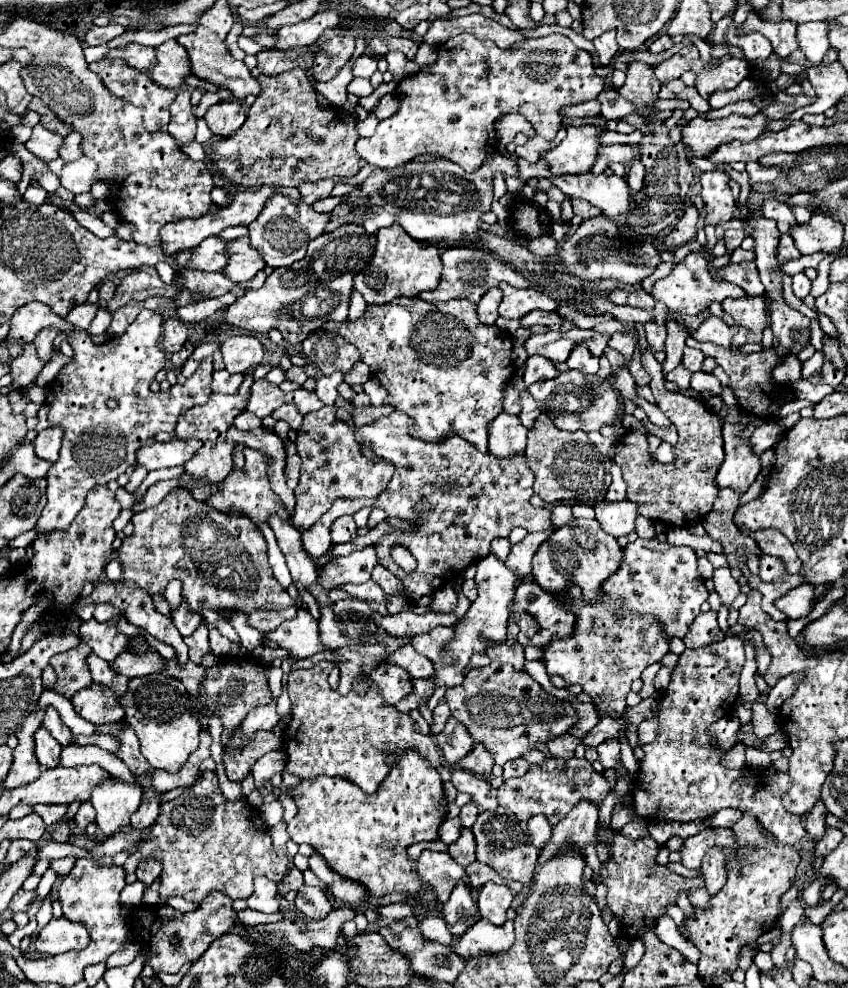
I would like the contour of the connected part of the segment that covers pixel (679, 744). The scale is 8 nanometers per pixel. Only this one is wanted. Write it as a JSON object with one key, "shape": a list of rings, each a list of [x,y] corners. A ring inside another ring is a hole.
{"shape":[[[728,635],[720,643],[712,643],[700,649],[684,649],[680,655],[680,661],[672,673],[672,679],[666,687],[666,691],[660,697],[658,705],[658,735],[652,743],[644,745],[644,759],[640,761],[638,771],[638,783],[636,777],[632,781],[632,803],[636,815],[660,823],[660,821],[698,821],[708,819],[714,813],[718,813],[724,807],[740,809],[742,812],[752,813],[754,817],[760,817],[760,825],[770,831],[780,843],[784,845],[796,845],[804,835],[802,817],[792,815],[782,805],[782,795],[792,786],[788,773],[777,772],[776,779],[770,779],[770,771],[760,769],[726,769],[720,763],[722,751],[714,749],[710,745],[708,727],[726,715],[722,707],[729,708],[732,701],[738,699],[740,669],[744,667],[744,641],[738,635]]]}

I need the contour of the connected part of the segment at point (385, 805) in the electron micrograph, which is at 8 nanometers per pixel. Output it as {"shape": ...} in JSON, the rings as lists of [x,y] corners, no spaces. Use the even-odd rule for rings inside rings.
{"shape":[[[400,753],[398,765],[388,773],[388,777],[380,783],[380,789],[376,793],[368,795],[358,785],[352,785],[348,777],[314,777],[304,779],[296,787],[288,789],[290,797],[298,805],[296,817],[288,823],[288,833],[294,843],[308,843],[314,847],[318,855],[326,859],[332,871],[336,871],[340,877],[356,881],[366,887],[368,893],[380,897],[386,893],[406,893],[412,899],[416,899],[420,913],[428,915],[436,907],[436,893],[416,877],[416,861],[408,859],[406,849],[418,841],[436,841],[438,839],[438,827],[446,819],[446,795],[442,787],[442,779],[420,753]]]}

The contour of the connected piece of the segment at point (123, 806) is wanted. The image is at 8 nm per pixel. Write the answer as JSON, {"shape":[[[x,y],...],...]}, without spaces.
{"shape":[[[116,777],[104,779],[98,789],[92,791],[92,805],[98,813],[96,823],[98,827],[110,837],[120,827],[130,825],[132,813],[140,807],[142,799],[142,785],[140,783],[126,783]]]}

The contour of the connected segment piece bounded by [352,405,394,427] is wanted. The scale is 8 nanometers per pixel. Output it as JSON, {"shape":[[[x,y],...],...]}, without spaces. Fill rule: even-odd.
{"shape":[[[382,405],[382,407],[356,407],[354,415],[352,415],[352,421],[356,427],[362,427],[366,423],[372,423],[376,419],[380,419],[382,415],[388,415],[392,413],[394,409],[390,405]]]}

